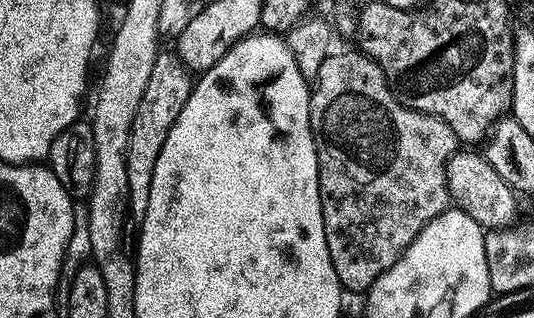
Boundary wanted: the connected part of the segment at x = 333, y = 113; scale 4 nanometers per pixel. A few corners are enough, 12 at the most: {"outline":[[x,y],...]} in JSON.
{"outline":[[357,49],[309,97],[323,233],[365,293],[450,210],[453,130]]}

